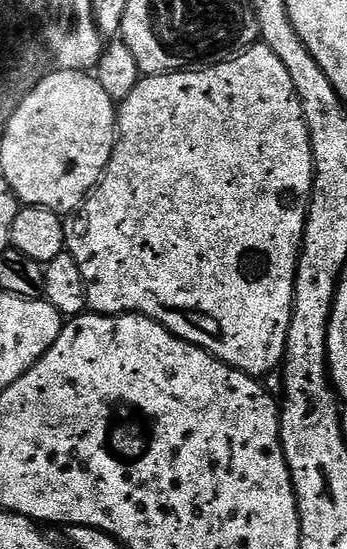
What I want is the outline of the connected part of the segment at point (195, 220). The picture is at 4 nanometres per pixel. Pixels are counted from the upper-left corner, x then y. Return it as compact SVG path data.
M257 42L241 56L213 68L144 76L119 105L116 130L118 139L100 183L64 220L66 251L78 262L78 270L82 270L88 308L102 316L123 316L125 312L149 316L180 340L204 348L211 356L248 376L264 378L267 372L275 368L277 371L283 365L288 345L292 305L296 303L296 267L300 265L300 250L304 247L304 224L308 221L308 201L312 194L312 143L286 66L278 62L274 50Z

